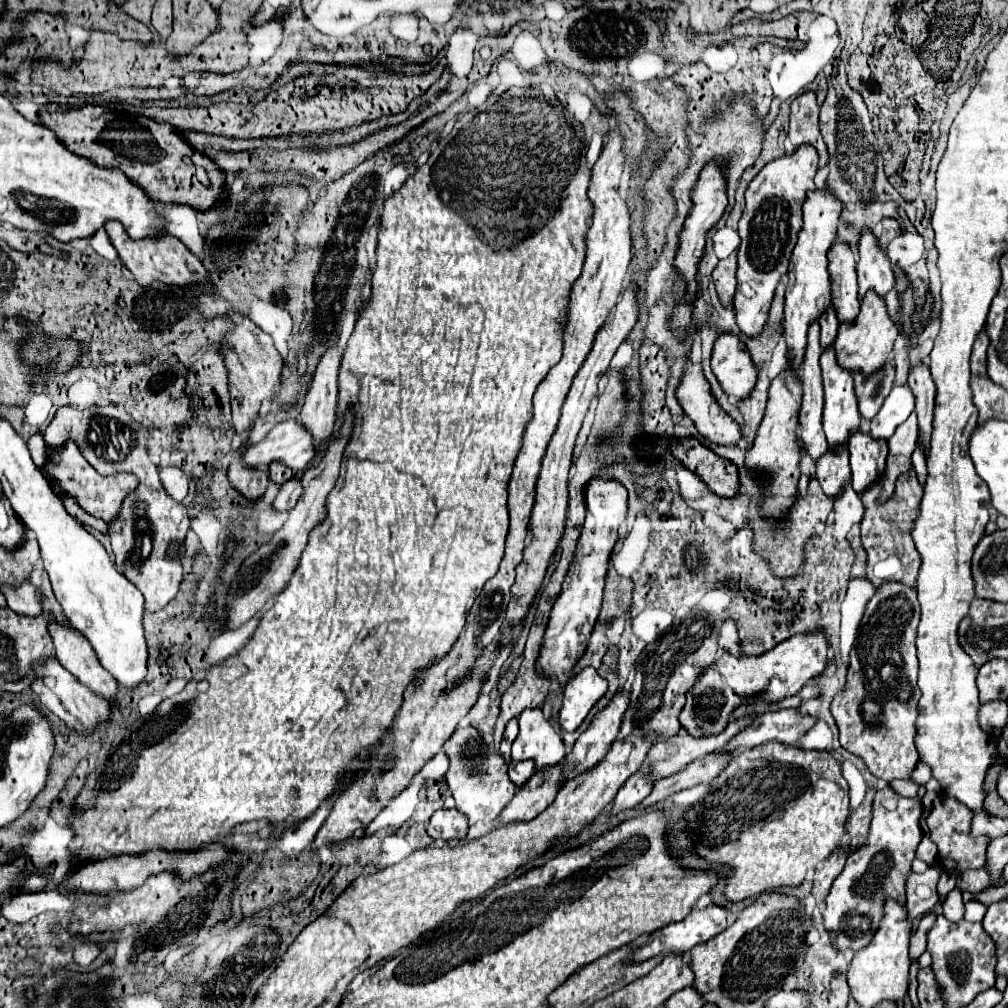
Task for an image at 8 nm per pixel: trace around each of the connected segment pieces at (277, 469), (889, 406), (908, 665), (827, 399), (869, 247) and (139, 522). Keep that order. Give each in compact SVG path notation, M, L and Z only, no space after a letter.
M280 463L270 465L270 471L268 473L270 473L270 481L274 481L278 485L282 485L282 483L286 483L286 481L292 479L292 473L286 467L282 467Z
M892 387L890 395L886 397L882 409L876 413L876 417L870 421L870 435L874 439L888 441L898 425L902 425L908 415L914 411L914 395L910 387Z
M902 583L880 587L868 601L860 621L846 685L830 705L840 731L840 745L858 755L870 773L884 781L910 779L918 763L914 747L914 719L918 717L918 659L914 641L918 621L920 603L912 587L902 587Z
M834 349L824 351L820 357L820 367L822 367L822 381L824 381L824 433L828 439L830 449L844 447L848 445L850 435L860 431L860 415L858 415L858 403L854 399L854 387L852 387L852 375L846 375L838 363L834 363Z
M872 231L862 233L858 253L860 253L860 261L856 265L858 285L860 285L858 299L864 299L868 291L874 291L880 297L890 293L896 285L894 271L890 267L886 253L878 247L878 241L872 235Z
M108 405L108 407L90 407L90 409L74 409L62 407L56 417L48 425L44 433L44 443L48 449L58 451L64 447L68 439L72 439L86 461L100 473L112 475L118 471L134 473L138 477L138 487L126 495L126 501L114 523L108 523L108 537L112 541L112 551L116 555L118 569L130 579L146 597L146 611L160 611L174 595L178 593L178 585L182 581L182 565L180 559L168 557L168 549L172 543L182 545L186 531L190 529L188 511L182 503L176 503L166 495L160 485L158 467L148 459L146 453L146 437L148 429L132 419L124 407Z

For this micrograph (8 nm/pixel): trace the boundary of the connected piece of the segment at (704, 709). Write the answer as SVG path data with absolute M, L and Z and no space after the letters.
M808 633L794 635L788 641L782 641L774 649L764 655L730 655L722 653L716 661L702 671L696 685L686 693L686 705L682 707L678 719L680 725L694 737L718 735L730 723L730 715L736 707L740 707L742 699L764 697L766 703L778 703L790 695L796 695L802 685L814 677L818 677L828 661L828 641L826 635Z

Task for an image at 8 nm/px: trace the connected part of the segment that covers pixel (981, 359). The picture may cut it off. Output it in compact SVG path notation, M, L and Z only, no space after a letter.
M982 329L976 335L976 341L974 341L974 347L972 347L972 357L970 357L972 373L986 375L986 349L988 349L988 343L990 343L990 339L986 335L986 329Z

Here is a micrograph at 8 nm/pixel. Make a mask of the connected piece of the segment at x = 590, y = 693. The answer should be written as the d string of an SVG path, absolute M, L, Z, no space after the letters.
M582 669L568 681L564 689L564 705L558 713L558 723L566 731L576 731L590 709L598 703L598 699L606 693L608 683L604 677L598 675L596 669Z

